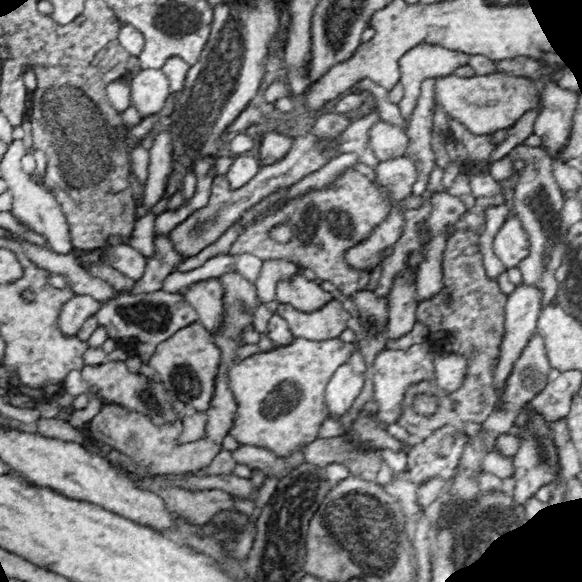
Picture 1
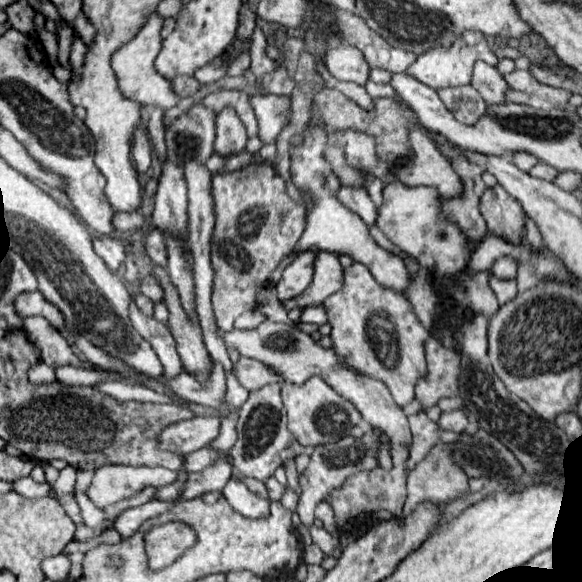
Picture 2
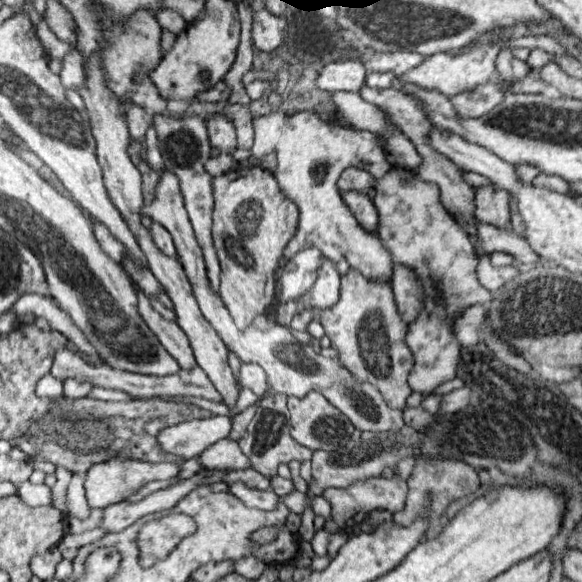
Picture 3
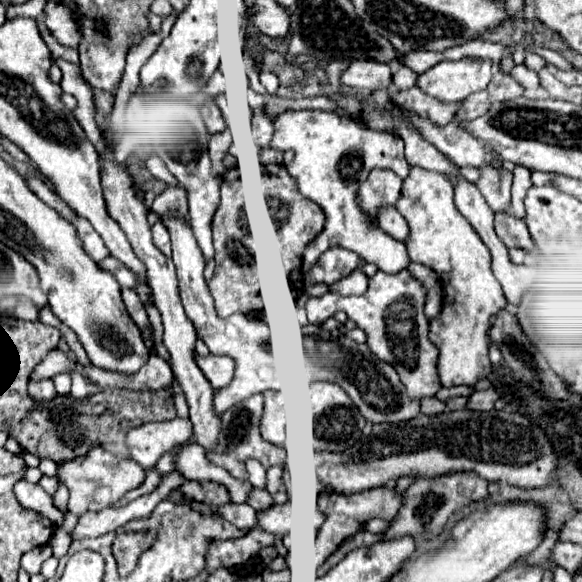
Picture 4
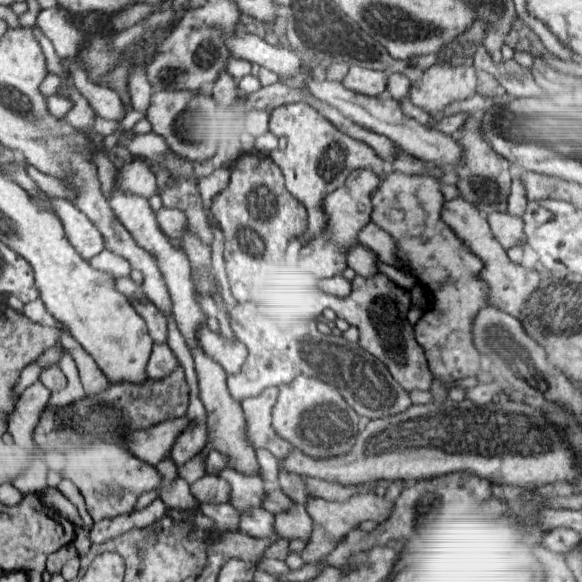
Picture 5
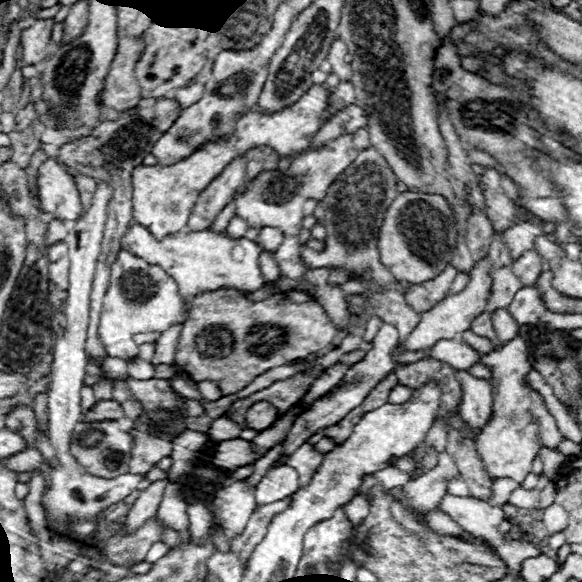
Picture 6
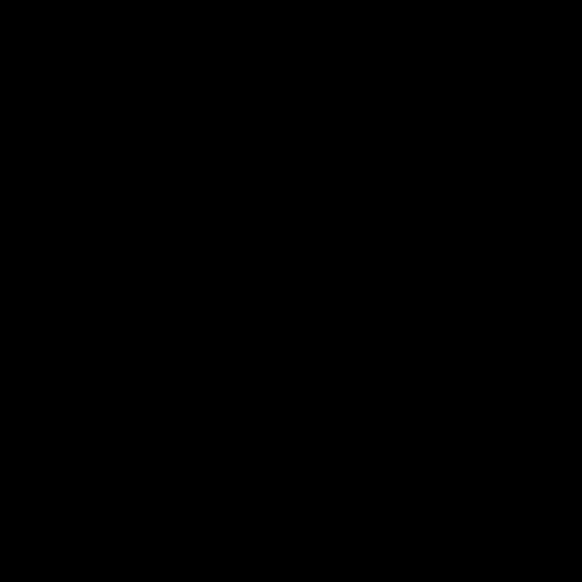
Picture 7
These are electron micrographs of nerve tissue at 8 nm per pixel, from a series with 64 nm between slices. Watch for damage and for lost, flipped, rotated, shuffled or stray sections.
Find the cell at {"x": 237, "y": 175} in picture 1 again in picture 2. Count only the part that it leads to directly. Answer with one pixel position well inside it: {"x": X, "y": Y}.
{"x": 152, "y": 289}

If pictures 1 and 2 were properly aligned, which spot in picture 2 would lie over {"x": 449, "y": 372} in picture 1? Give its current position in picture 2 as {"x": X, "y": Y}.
{"x": 429, "y": 175}

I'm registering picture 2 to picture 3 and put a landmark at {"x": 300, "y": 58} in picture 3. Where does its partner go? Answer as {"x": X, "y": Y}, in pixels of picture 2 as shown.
{"x": 311, "y": 39}

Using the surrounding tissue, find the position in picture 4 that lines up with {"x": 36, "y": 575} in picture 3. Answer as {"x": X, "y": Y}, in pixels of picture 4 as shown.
{"x": 25, "y": 576}

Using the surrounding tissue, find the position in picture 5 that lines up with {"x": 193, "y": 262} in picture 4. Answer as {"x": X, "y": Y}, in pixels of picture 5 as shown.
{"x": 201, "y": 245}

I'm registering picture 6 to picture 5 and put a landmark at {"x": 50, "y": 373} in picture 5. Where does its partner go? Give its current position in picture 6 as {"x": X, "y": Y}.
{"x": 422, "y": 490}

